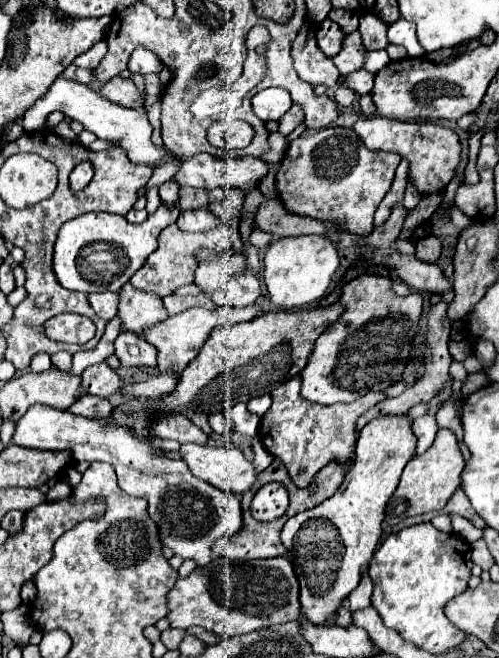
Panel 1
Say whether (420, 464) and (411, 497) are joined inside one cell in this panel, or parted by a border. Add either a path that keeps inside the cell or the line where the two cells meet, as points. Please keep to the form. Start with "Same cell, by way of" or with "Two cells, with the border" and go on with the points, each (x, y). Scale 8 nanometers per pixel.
Same cell, by way of (420, 482)

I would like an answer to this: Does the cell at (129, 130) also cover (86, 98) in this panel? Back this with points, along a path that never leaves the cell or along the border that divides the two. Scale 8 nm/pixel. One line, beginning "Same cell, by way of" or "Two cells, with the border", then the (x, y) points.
Same cell, by way of (109, 114)

